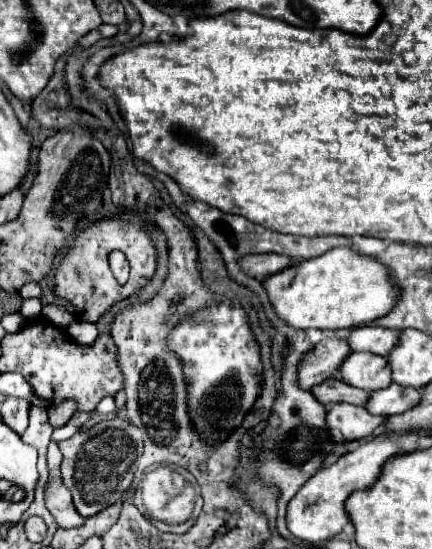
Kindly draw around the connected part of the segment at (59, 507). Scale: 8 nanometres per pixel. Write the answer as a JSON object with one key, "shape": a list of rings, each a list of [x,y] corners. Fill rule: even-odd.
{"shape":[[[50,442],[50,446],[48,446],[50,478],[48,478],[48,484],[46,484],[46,488],[44,488],[46,508],[50,510],[50,514],[54,516],[56,524],[58,524],[60,528],[82,526],[84,518],[76,512],[76,508],[74,508],[74,504],[72,504],[70,490],[68,490],[68,488],[64,486],[64,482],[62,482],[60,464],[62,464],[62,454],[60,454],[56,442]]]}

